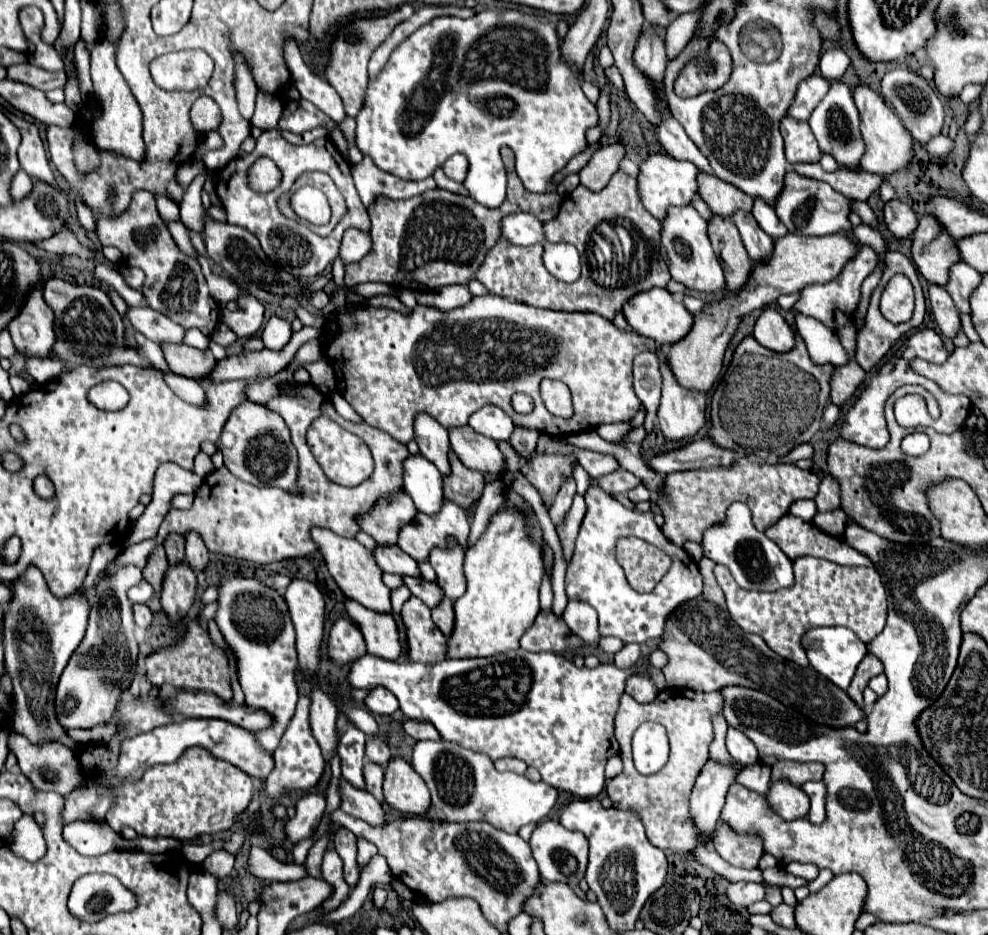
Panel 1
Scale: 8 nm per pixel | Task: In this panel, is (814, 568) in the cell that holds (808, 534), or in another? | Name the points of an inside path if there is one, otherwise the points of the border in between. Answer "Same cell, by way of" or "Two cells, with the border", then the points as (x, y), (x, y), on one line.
Two cells, with the border (792, 560), (810, 555), (827, 559), (827, 561), (832, 561), (833, 563), (839, 563), (842, 566), (874, 568)

